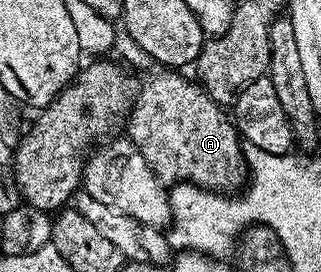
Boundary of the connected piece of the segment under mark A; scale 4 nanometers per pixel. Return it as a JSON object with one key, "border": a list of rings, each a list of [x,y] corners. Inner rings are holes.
{"border":[[[160,69],[157,75],[152,75],[144,84],[139,84],[132,100],[132,110],[126,116],[126,127],[128,123],[127,138],[131,139],[133,145],[146,157],[150,169],[157,175],[161,183],[165,185],[175,185],[177,183],[197,183],[199,187],[204,187],[208,191],[218,191],[221,193],[232,193],[245,186],[250,175],[250,168],[244,161],[244,147],[242,146],[242,136],[236,130],[235,122],[230,118],[229,112],[223,106],[211,99],[210,93],[195,78],[187,79],[184,73],[176,69]]]}

